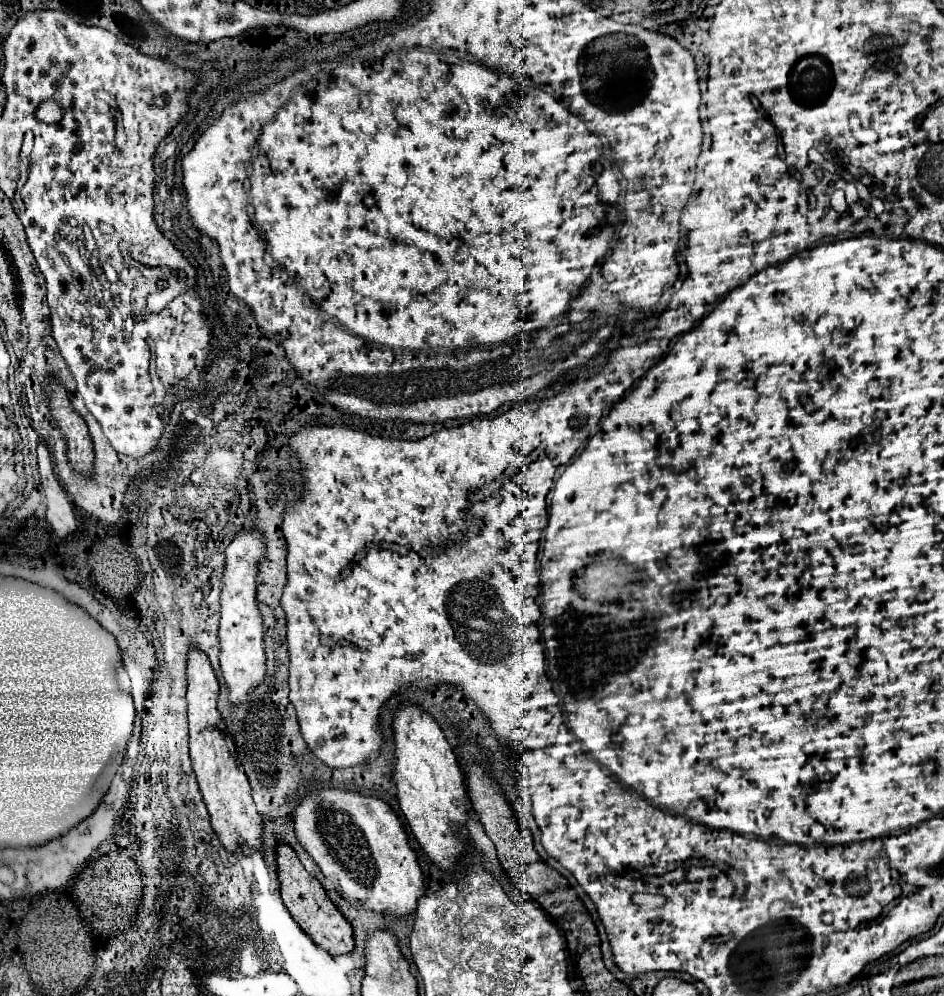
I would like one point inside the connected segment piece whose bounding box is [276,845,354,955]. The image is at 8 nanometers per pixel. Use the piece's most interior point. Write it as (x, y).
(304, 897)

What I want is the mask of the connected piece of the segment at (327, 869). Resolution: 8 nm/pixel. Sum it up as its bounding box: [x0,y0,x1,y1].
[294,789,426,917]

